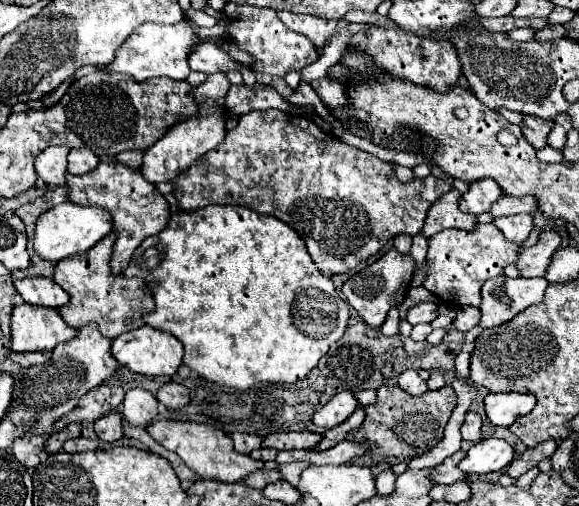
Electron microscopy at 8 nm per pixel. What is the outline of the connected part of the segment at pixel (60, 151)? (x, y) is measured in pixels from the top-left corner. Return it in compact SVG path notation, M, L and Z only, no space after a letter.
M49 146L43 150L35 160L35 170L45 184L51 186L65 186L65 172L67 172L67 146Z

